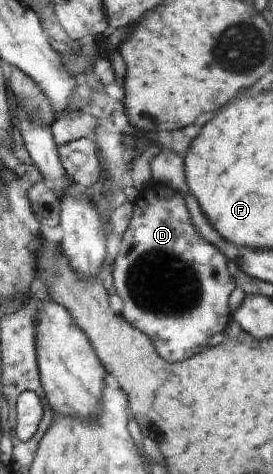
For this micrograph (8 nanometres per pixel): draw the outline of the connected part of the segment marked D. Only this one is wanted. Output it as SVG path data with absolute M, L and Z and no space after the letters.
M153 183L139 193L127 231L123 234L117 255L111 258L114 287L123 300L125 321L140 329L155 346L157 355L167 363L182 362L201 353L211 337L225 331L231 320L229 295L236 281L227 266L227 259L219 248L209 243L193 225L184 197L164 184Z

